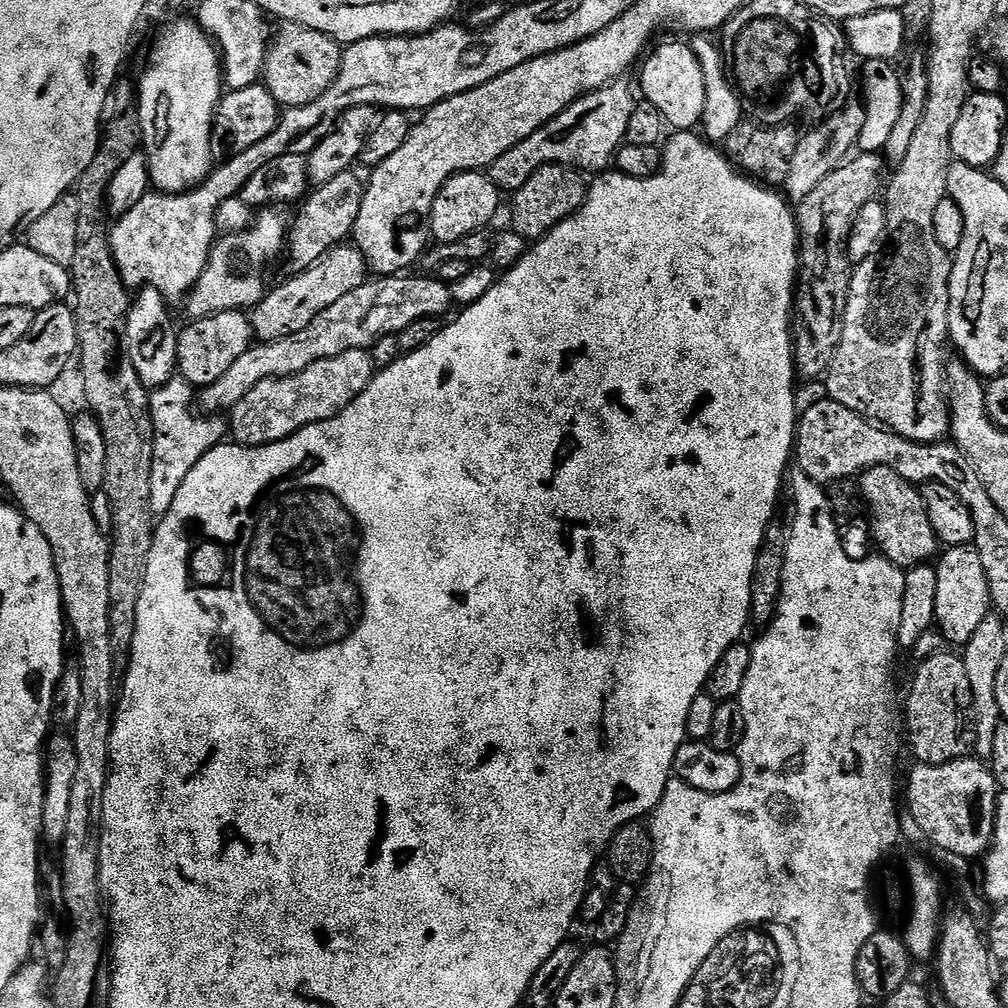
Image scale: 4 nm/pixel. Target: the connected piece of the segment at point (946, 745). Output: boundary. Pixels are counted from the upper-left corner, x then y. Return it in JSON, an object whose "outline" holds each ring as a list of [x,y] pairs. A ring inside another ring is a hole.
{"outline":[[[939,650],[919,661],[920,669],[912,680],[908,701],[904,704],[904,720],[908,723],[908,744],[915,758],[922,764],[945,764],[951,760],[963,760],[973,751],[976,743],[976,719],[972,711],[970,678],[966,678],[966,666],[959,655]]]}

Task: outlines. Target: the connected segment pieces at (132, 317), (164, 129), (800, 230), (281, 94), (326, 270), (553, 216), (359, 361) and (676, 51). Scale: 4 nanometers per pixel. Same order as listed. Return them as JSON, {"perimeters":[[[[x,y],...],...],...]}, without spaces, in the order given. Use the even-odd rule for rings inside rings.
{"perimeters":[[[[145,286],[131,297],[130,307],[122,325],[122,347],[124,355],[130,358],[130,366],[134,366],[134,374],[149,390],[161,388],[177,371],[176,338],[168,325],[168,308],[166,298],[159,288]]],[[[191,22],[185,28],[176,28],[173,32],[164,32],[152,44],[152,53],[148,56],[148,65],[144,68],[144,73],[140,76],[140,88],[138,84],[138,136],[144,140],[143,155],[148,161],[148,179],[151,187],[157,192],[165,194],[175,194],[178,192],[187,192],[189,188],[195,188],[198,184],[203,184],[204,180],[212,173],[214,161],[212,161],[212,152],[214,153],[214,113],[216,103],[219,102],[222,95],[222,60],[218,55],[217,45],[209,40],[208,35],[200,29],[199,23]]],[[[874,152],[853,155],[826,174],[826,178],[814,186],[814,191],[795,205],[800,267],[792,297],[792,363],[797,377],[823,377],[838,350],[850,279],[846,245],[858,210],[881,195],[880,175],[884,172],[884,164],[885,157]]],[[[290,28],[269,45],[262,69],[262,83],[277,105],[300,108],[312,104],[336,80],[340,72],[342,48],[326,34],[308,29]]],[[[350,244],[336,245],[319,256],[318,260],[302,272],[289,275],[285,284],[276,289],[265,291],[264,296],[254,305],[250,312],[252,334],[257,341],[274,342],[278,338],[286,338],[286,334],[298,334],[302,326],[310,326],[314,318],[356,290],[368,278],[368,267],[364,256]]],[[[547,164],[530,178],[526,178],[526,186],[511,193],[512,222],[510,228],[527,242],[535,242],[547,232],[552,232],[566,218],[570,218],[586,202],[585,177],[575,167],[567,164]]],[[[351,348],[348,352],[338,354],[334,358],[326,358],[314,362],[314,366],[306,366],[306,370],[302,370],[297,376],[283,376],[258,382],[258,386],[254,386],[240,402],[230,409],[231,439],[235,443],[245,446],[273,444],[314,422],[334,418],[342,410],[346,410],[346,406],[350,406],[350,402],[354,402],[354,398],[358,398],[358,394],[362,394],[362,390],[366,390],[373,375],[374,365],[371,351],[363,348]]],[[[687,43],[664,44],[652,57],[650,56],[643,61],[644,69],[640,72],[640,88],[644,91],[643,99],[657,108],[663,116],[665,125],[672,127],[673,124],[673,129],[676,130],[695,129],[695,124],[697,127],[704,119],[704,107],[706,106],[706,88],[705,83],[702,82],[702,66],[698,58]]]]}

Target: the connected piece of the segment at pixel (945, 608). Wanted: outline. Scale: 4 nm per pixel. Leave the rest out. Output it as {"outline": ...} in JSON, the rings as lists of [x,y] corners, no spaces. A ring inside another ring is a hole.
{"outline":[[[966,544],[948,546],[939,553],[934,567],[938,578],[938,594],[934,597],[935,627],[947,643],[949,640],[957,646],[968,644],[970,638],[974,638],[974,630],[978,630],[992,608],[992,595],[986,582],[986,570],[982,570],[980,553]]]}

